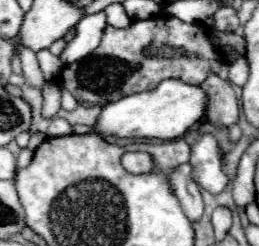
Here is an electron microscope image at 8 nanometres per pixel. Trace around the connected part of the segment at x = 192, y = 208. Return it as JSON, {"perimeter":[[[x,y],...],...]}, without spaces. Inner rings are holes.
{"perimeter":[[[188,163],[180,165],[172,173],[170,181],[172,181],[176,197],[182,203],[184,215],[190,219],[190,223],[200,221],[200,217],[204,213],[204,201],[202,201],[202,195],[200,195],[200,185],[192,179],[192,167]]]}

